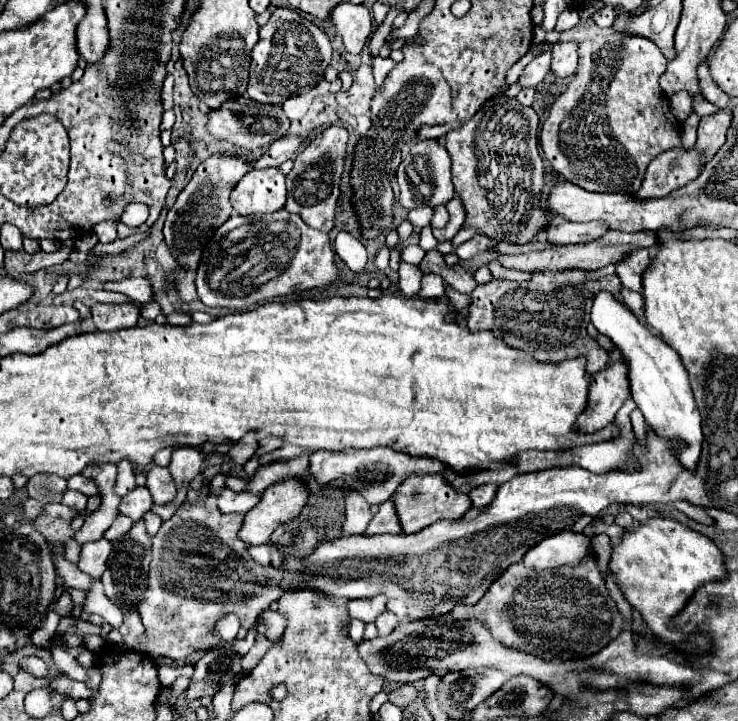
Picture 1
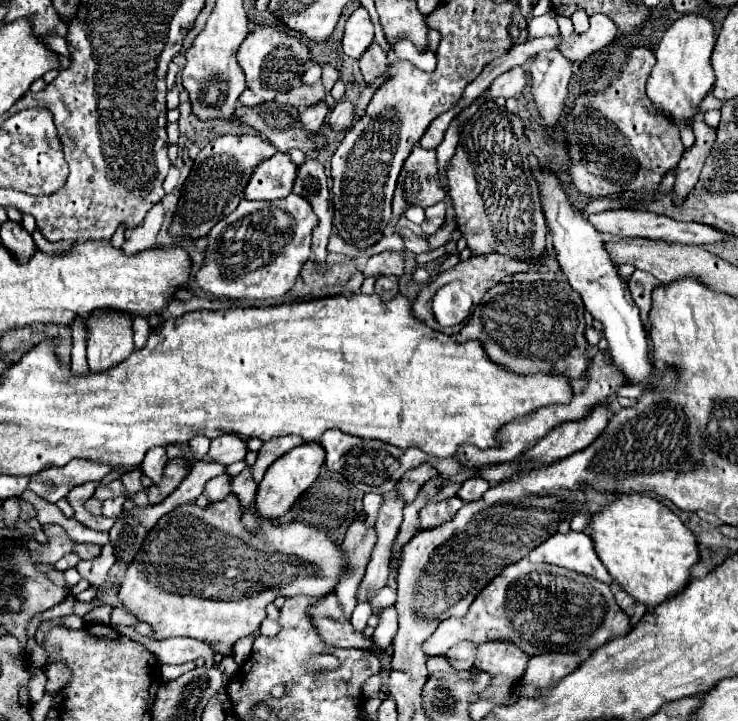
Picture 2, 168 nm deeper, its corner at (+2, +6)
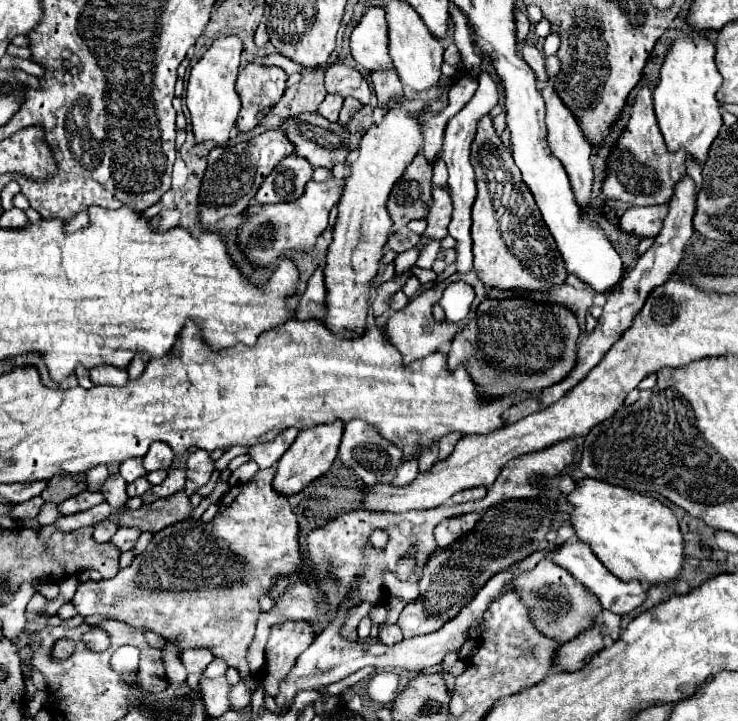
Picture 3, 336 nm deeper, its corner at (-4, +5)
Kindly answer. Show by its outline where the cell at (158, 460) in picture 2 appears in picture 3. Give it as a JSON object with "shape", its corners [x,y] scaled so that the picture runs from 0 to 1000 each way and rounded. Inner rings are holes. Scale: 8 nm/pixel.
{"shape":[[[209,612],[209,617],[203,617],[203,623],[195,634],[195,648],[198,648],[198,653],[228,650],[233,637],[236,637],[236,628],[233,628],[230,617],[225,617],[222,612]]]}

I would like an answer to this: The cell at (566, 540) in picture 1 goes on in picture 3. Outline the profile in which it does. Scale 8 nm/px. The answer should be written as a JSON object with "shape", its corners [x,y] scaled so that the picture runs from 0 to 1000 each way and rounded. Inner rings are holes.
{"shape":[[[783,748],[764,753],[764,756],[762,756],[759,761],[753,761],[753,764],[725,766],[699,782],[699,785],[711,792],[720,791],[736,774],[748,775],[751,781],[756,781],[759,786],[764,786],[767,792],[772,792],[789,811],[794,811],[794,814],[813,831],[816,845],[829,847],[829,850],[835,850],[835,853],[851,853],[851,850],[856,850],[856,847],[864,845],[864,842],[875,834],[875,828],[878,828],[878,822],[873,820],[873,814],[870,814],[867,806],[840,806],[835,798],[829,798],[829,795],[810,778],[810,773],[802,767],[802,761],[797,761],[797,756],[789,756]]]}

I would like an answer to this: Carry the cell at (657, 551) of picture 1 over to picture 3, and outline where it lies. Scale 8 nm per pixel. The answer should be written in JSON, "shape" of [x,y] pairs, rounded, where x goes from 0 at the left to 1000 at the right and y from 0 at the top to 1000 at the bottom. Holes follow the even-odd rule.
{"shape":[[[794,662],[780,667],[780,678],[770,684],[770,695],[778,700],[772,725],[780,745],[799,756],[816,784],[837,798],[837,803],[878,806],[883,811],[908,806],[921,795],[927,781],[924,739],[913,712],[892,692]]]}

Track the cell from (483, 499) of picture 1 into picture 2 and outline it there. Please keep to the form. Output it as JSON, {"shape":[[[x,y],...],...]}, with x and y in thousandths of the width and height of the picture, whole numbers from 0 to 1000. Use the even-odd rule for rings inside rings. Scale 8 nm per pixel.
{"shape":[[[642,660],[637,666],[631,666],[621,682],[621,688],[629,693],[629,696],[640,696],[640,693],[650,693],[653,685],[661,680],[661,666],[650,663],[650,660]]]}

